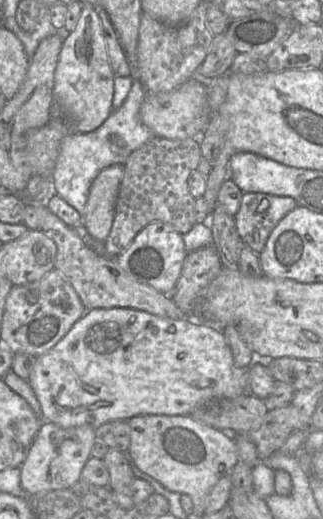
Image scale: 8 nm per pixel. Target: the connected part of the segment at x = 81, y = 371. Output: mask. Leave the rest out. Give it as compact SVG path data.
M95 308L95 309L90 309L86 310L85 314L77 320L72 328L68 331L68 333L49 351L46 353L36 357L35 360L35 365L33 366L31 373L28 378L28 383L32 390L35 393L35 396L41 406L42 409L42 420L43 421L48 421L52 422L62 428L72 428L72 427L79 427L83 425L89 425L93 427L94 429L98 428L100 425L107 423L109 421L113 420L129 420L130 418L134 416L139 416L139 415L190 415L190 413L193 411L193 409L199 405L205 402L208 399L211 398L236 398L238 396L241 396L243 394L249 393L248 391L248 368L239 368L234 364L233 356L231 353L231 349L228 346L224 334L221 330L221 328L224 328L225 326L214 326L213 324L208 324L208 323L200 323L195 320L189 320L188 318L183 318L183 319L170 319L170 318L163 318L159 317L153 314L150 314L148 312L142 311L142 310L137 310L133 308Z

